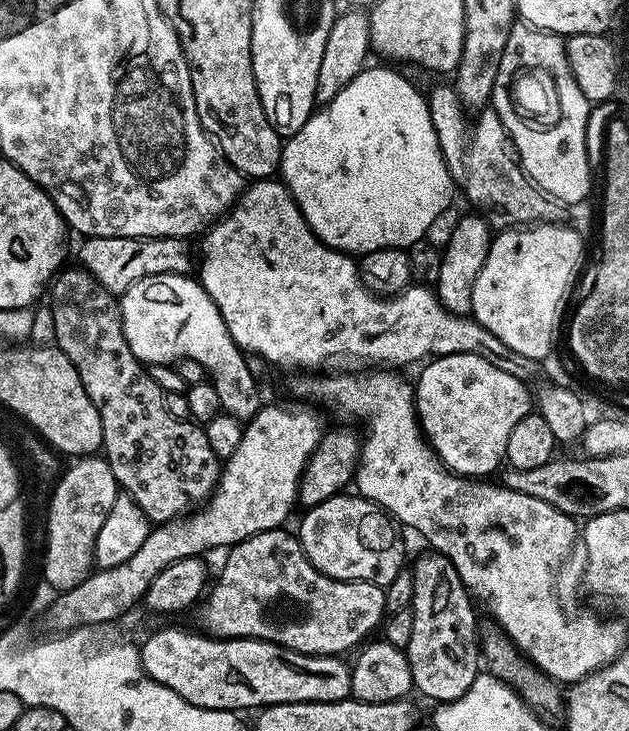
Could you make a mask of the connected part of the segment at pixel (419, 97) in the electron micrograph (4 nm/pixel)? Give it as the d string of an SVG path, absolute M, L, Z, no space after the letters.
M392 66L384 67L388 68L365 67L363 72L359 72L346 86L342 86L342 90L338 90L338 94L334 94L330 103L323 105L319 110L313 111L311 118L306 122L306 126L302 126L302 130L298 130L294 135L287 137L280 149L278 172L282 177L284 187L296 199L300 212L312 227L312 233L321 242L329 244L331 248L336 248L339 252L363 254L374 250L382 250L383 248L410 249L413 244L429 235L427 232L431 230L432 223L449 206L454 190L456 190L456 183L449 174L445 158L441 154L441 147L438 146L437 132L434 130L430 119L427 97L422 92L420 94L402 73L395 72L395 70L400 70Z

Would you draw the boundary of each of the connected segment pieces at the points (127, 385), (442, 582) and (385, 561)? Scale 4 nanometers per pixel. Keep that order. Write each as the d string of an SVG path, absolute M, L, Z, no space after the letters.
M61 271L50 284L55 347L61 348L66 358L70 358L74 370L78 370L82 378L82 386L90 402L94 402L98 410L104 439L102 456L107 460L117 485L140 507L142 514L146 514L153 525L173 523L193 506L203 505L216 491L222 467L221 457L210 450L207 431L199 423L191 419L179 420L170 414L170 410L166 410L166 393L154 382L147 367L126 342L117 297L106 291L90 273L75 271Z
M432 550L429 553L411 569L414 578L411 609L416 632L410 637L406 651L415 691L435 702L447 702L462 698L482 671L477 609L462 578L458 578L458 570L454 570L452 563L439 552Z
M359 494L348 495L332 496L303 513L304 521L298 531L300 545L314 567L330 578L368 580L371 584L387 586L405 567L401 529L373 500L365 500Z

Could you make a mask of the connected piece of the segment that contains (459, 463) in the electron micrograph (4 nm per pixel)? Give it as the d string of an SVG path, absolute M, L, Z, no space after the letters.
M463 352L438 356L429 359L424 366L420 377L414 380L414 391L416 419L420 422L420 430L424 433L425 440L431 444L432 451L449 472L465 478L491 477L488 475L504 460L510 430L514 430L514 426L518 426L518 422L533 411L533 393L532 396L528 393L521 377L506 374L506 370L498 370L498 366L490 366L490 362L486 362L486 358L478 358L478 354Z

